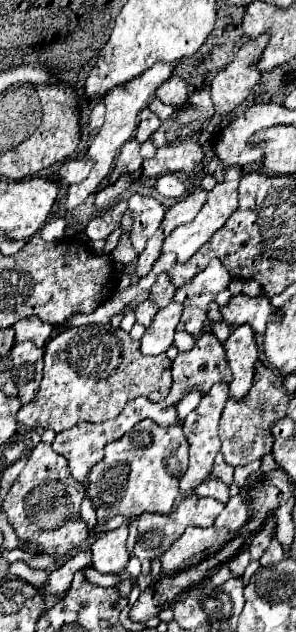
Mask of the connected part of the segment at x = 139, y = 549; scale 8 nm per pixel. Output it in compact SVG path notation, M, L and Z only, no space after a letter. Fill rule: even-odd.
M188 495L186 499L182 499L178 503L178 507L174 511L170 511L168 515L158 515L158 513L142 513L138 519L138 541L134 545L134 555L138 559L154 559L160 557L182 533L188 525L196 525L196 527L210 527L214 525L214 519L220 515L220 511L224 509L224 503L214 499L214 497L196 497L196 495Z

